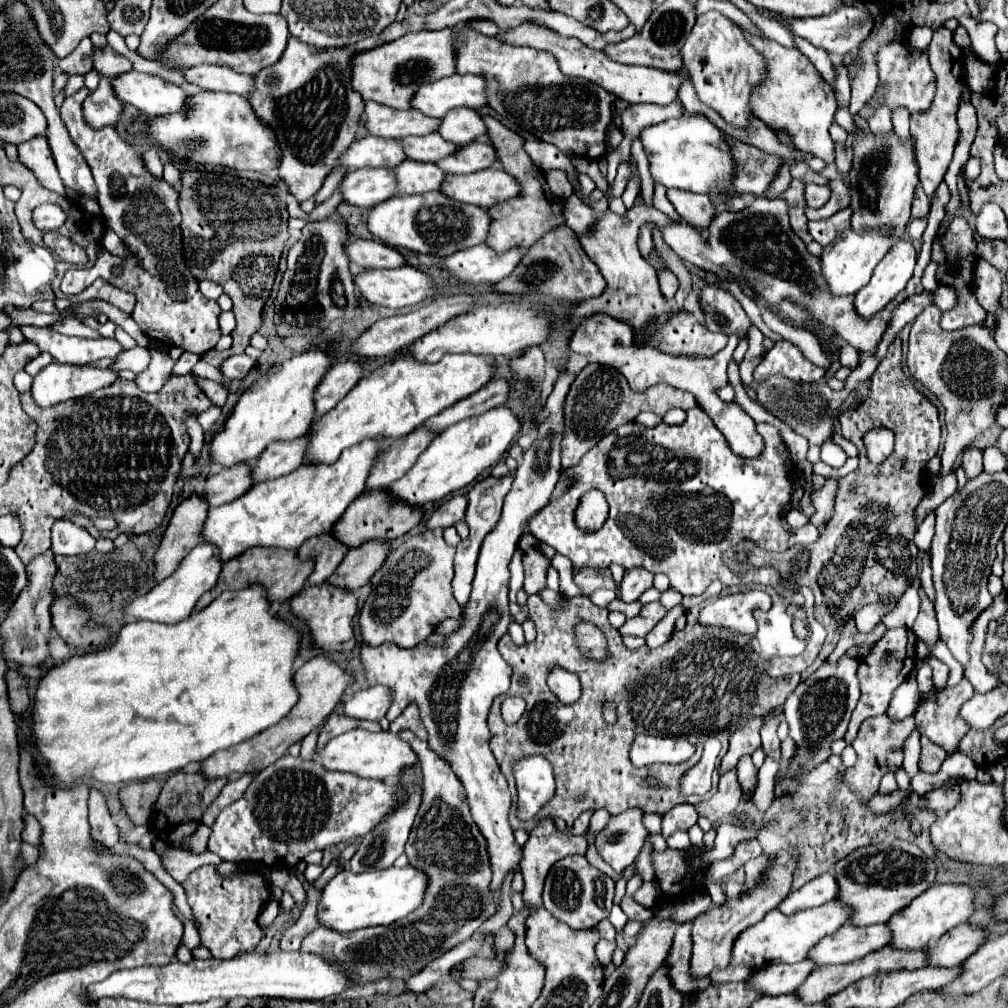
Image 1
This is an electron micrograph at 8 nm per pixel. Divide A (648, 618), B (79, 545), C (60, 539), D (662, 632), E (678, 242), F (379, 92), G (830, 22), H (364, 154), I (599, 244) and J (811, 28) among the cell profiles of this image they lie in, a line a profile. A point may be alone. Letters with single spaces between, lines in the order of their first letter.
A
B C
D
E
F
G J
H
I

